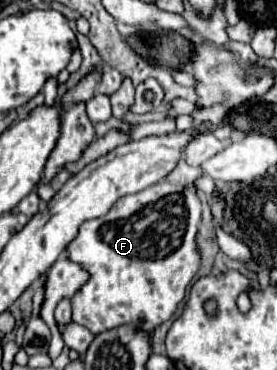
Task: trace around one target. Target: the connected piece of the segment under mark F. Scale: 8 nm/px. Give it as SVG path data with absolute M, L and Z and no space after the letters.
M167 180L123 196L109 214L83 222L67 250L69 258L91 274L91 280L71 298L73 320L93 334L121 324L137 324L139 318L145 318L143 330L151 332L169 320L199 270L195 250L199 222L197 192Z

